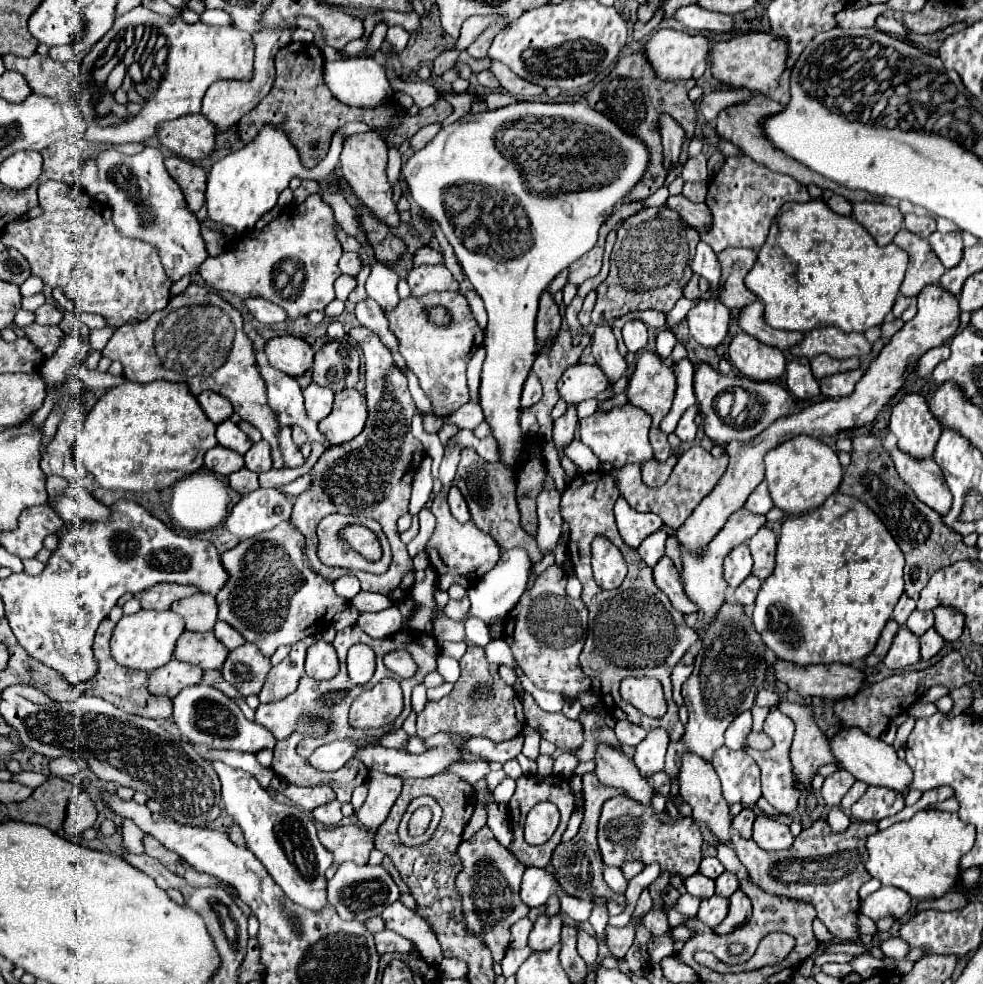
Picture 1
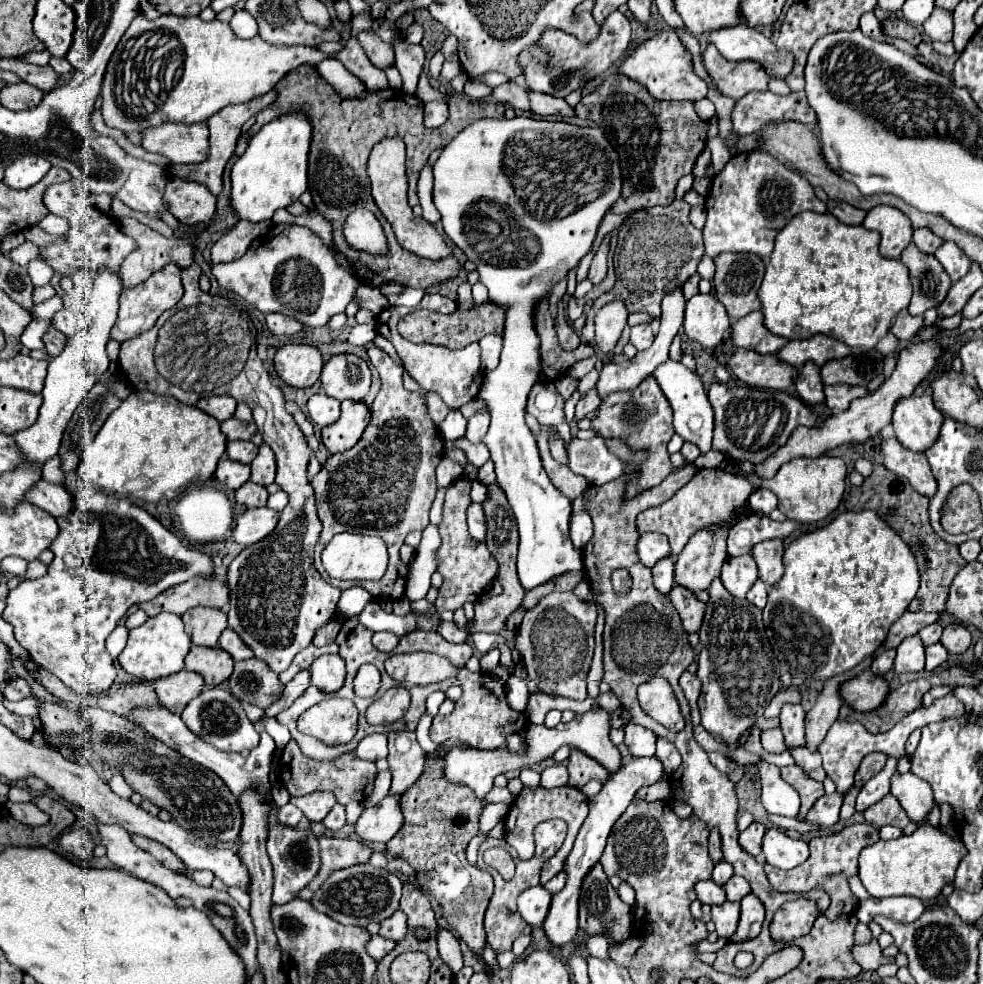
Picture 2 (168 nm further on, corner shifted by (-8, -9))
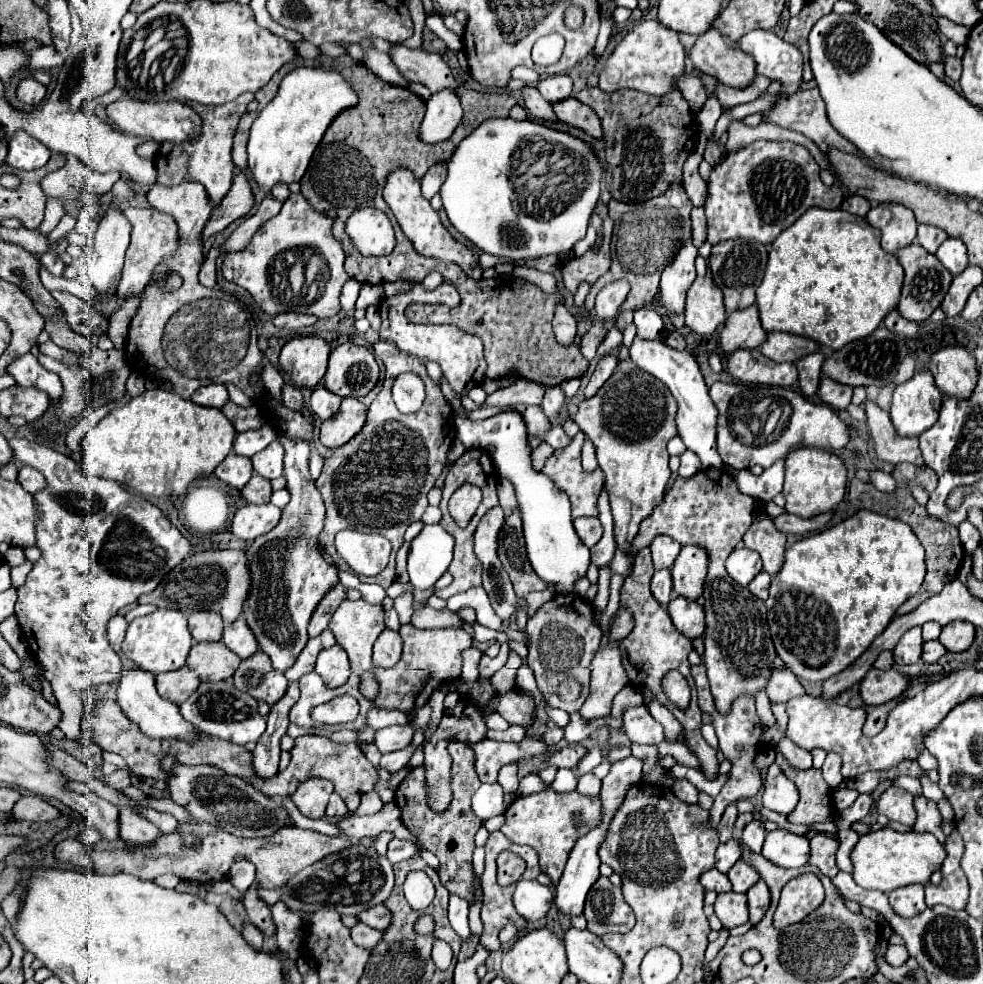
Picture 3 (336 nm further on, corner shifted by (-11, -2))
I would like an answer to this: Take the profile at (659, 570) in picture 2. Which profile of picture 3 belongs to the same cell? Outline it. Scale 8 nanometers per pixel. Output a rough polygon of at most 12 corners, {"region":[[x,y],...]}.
{"region":[[668,569],[652,577],[652,595],[660,605],[672,597],[672,577]]}

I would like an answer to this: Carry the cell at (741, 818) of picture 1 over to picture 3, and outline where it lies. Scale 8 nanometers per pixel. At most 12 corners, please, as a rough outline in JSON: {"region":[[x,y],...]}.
{"region":[[762,821],[746,825],[742,843],[760,853],[766,831]]}

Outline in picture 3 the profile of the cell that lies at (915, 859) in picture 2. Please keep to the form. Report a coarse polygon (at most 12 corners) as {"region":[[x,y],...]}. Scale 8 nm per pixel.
{"region":[[884,827],[850,859],[860,887],[928,883],[946,851],[932,833]]}

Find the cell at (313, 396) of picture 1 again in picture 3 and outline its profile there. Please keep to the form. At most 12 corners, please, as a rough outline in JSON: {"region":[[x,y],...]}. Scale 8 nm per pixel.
{"region":[[326,387],[312,393],[310,409],[326,421],[338,411],[340,399]]}

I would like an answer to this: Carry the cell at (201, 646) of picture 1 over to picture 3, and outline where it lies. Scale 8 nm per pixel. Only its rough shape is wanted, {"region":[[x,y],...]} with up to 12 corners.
{"region":[[222,641],[194,643],[188,667],[224,681],[242,659]]}

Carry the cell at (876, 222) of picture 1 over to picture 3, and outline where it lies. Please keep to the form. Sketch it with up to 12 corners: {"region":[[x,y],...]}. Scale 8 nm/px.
{"region":[[898,203],[872,207],[882,249],[896,253],[916,237],[914,213]]}

